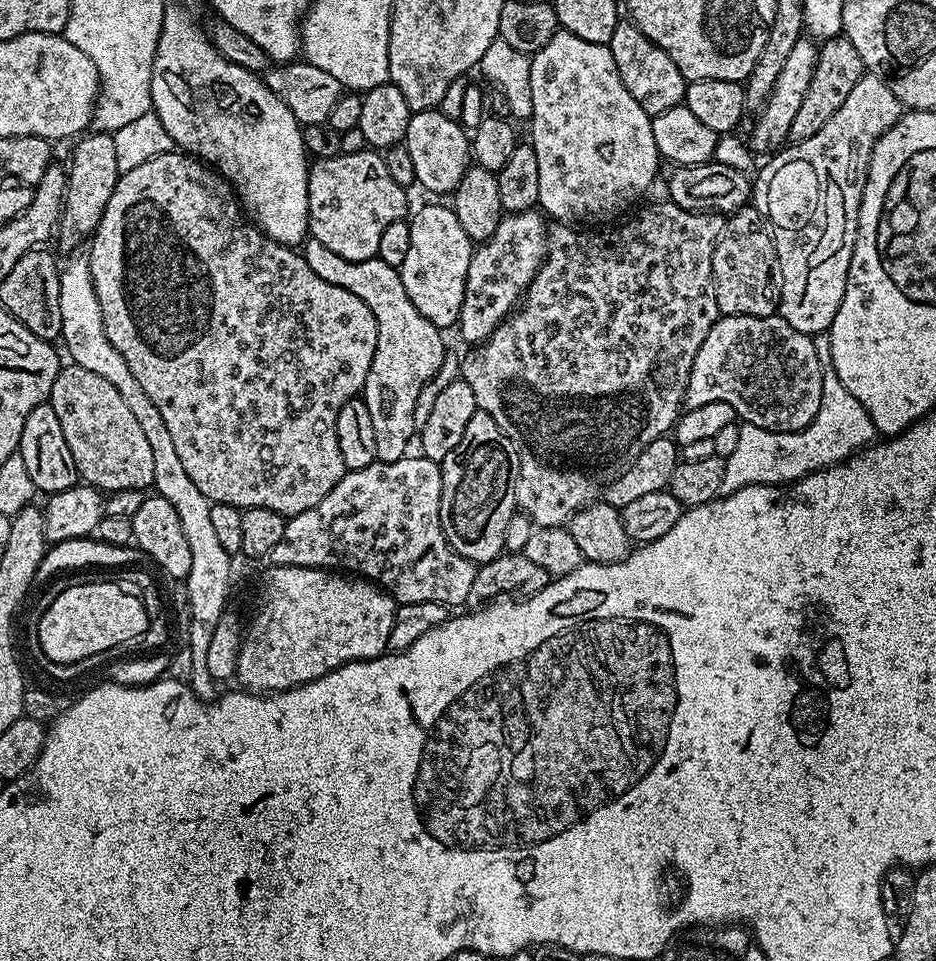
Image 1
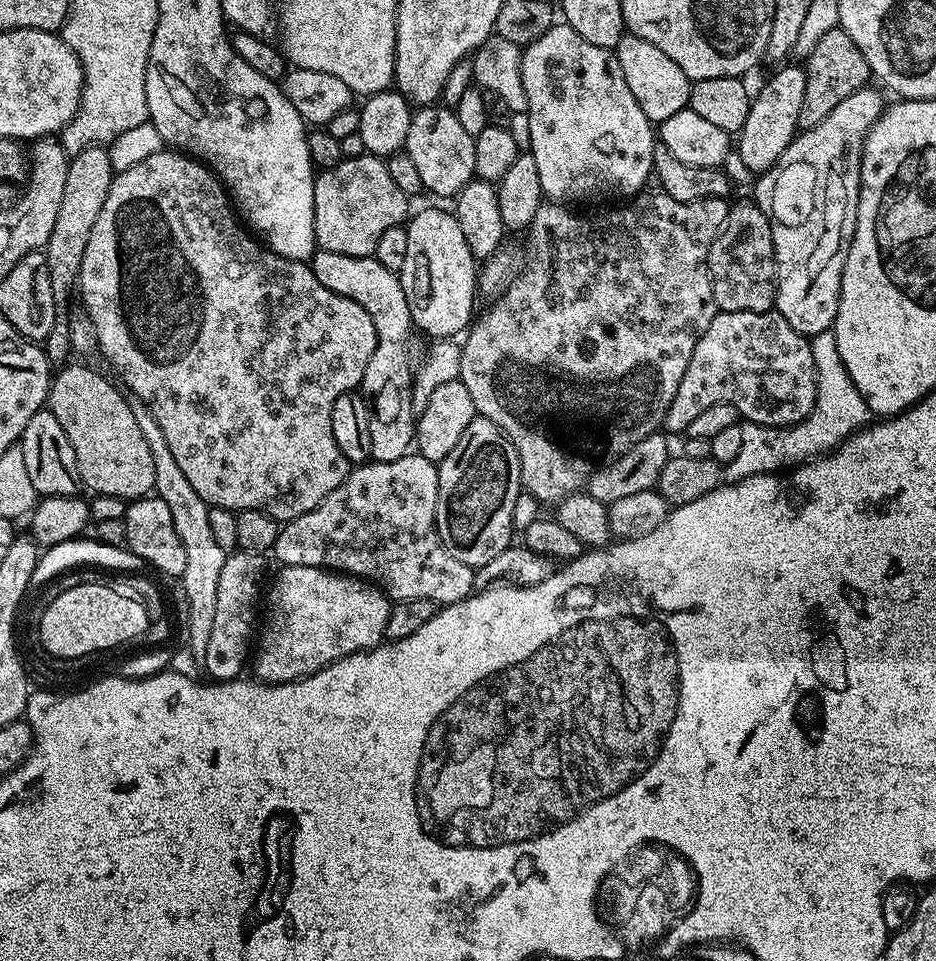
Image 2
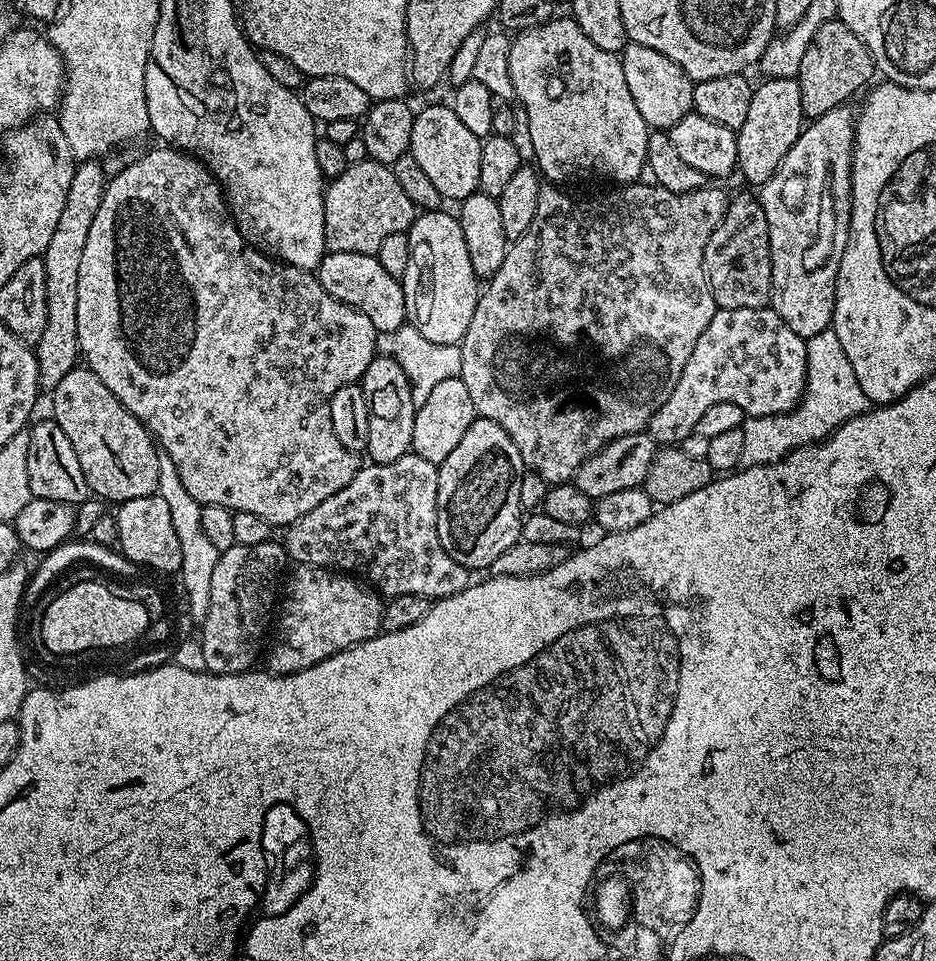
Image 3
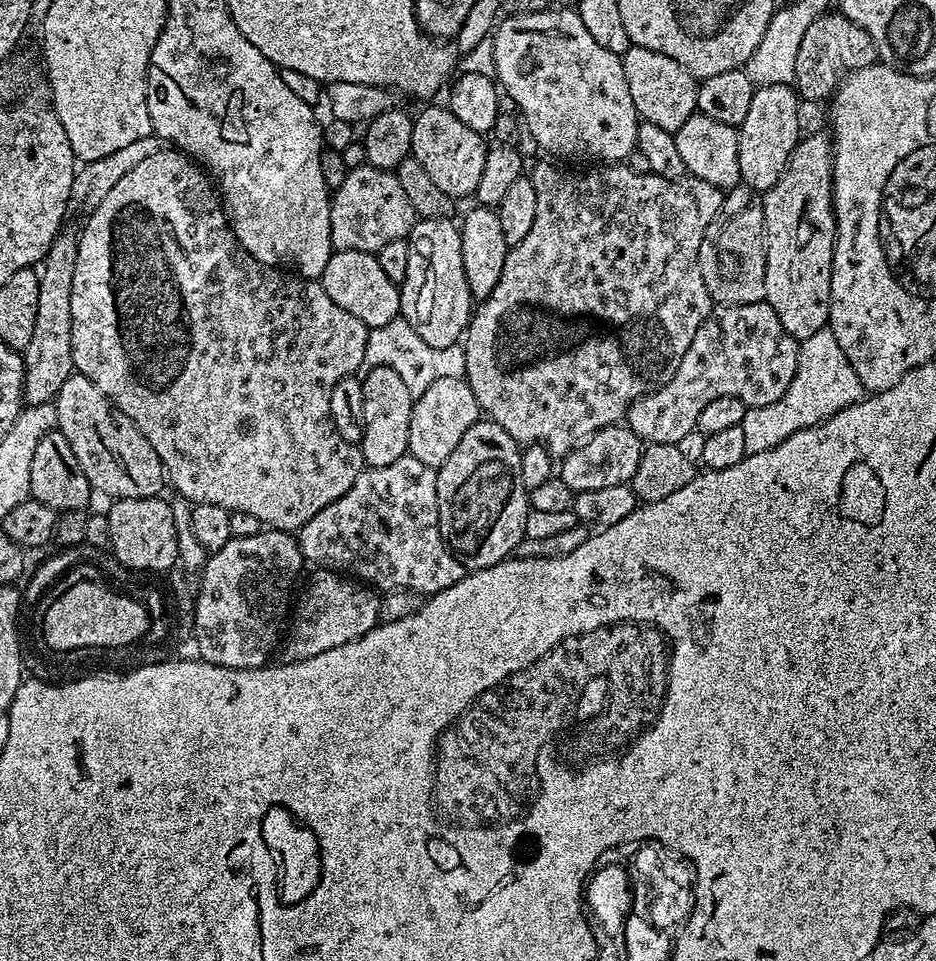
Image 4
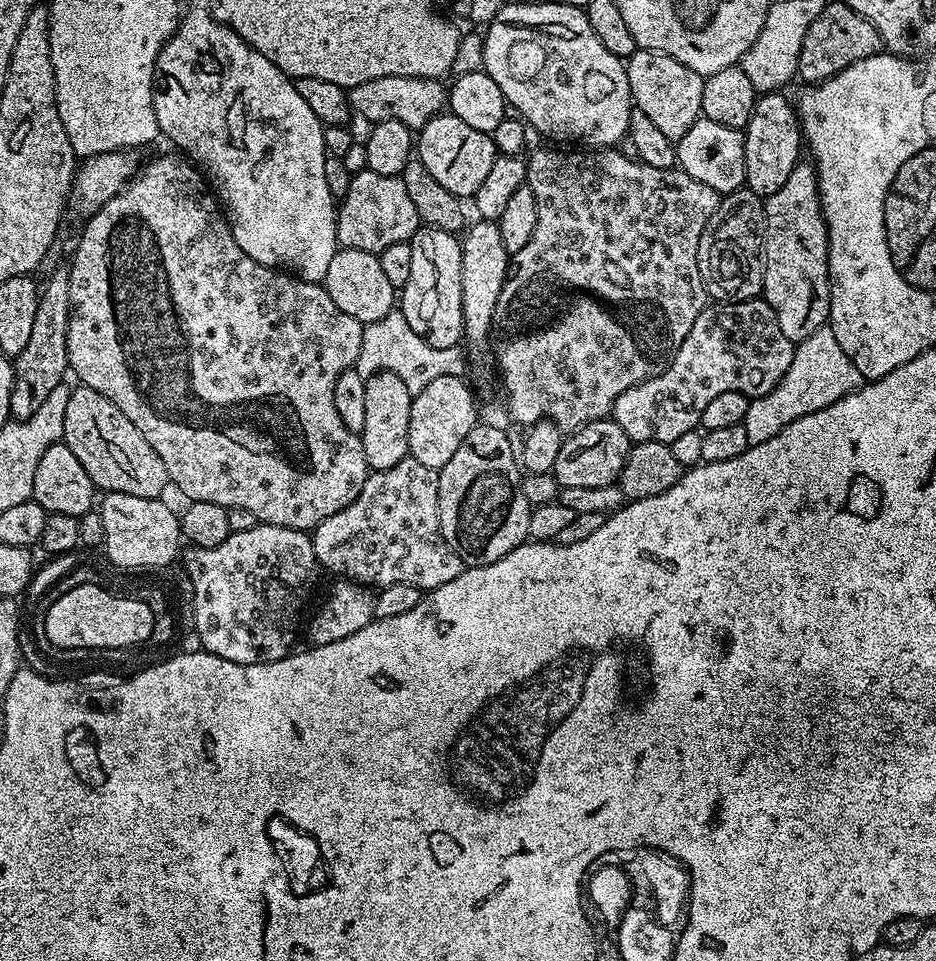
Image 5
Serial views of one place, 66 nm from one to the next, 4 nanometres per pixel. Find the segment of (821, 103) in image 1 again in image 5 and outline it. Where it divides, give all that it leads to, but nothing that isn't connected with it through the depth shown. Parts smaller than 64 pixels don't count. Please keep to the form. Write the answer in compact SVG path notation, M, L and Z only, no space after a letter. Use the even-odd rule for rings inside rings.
M847 2L840 4L825 3L822 14L810 22L810 30L806 30L806 38L802 38L802 50L798 54L796 71L805 85L820 84L829 80L834 74L846 70L854 62L862 58L878 55L884 48L878 30L858 10L854 10Z

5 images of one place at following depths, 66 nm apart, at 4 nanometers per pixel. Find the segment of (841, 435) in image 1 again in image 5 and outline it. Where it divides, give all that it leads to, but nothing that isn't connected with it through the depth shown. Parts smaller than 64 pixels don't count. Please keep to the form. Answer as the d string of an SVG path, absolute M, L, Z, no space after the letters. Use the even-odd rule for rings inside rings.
M831 326L814 330L810 338L795 345L790 370L782 374L782 382L778 382L778 386L774 386L770 394L749 399L743 422L749 445L761 444L766 442L766 438L774 438L774 434L790 426L790 422L838 402L838 398L859 388L861 383L862 377L858 366L854 366L854 362L846 358L846 350L838 346L838 338L834 338Z

